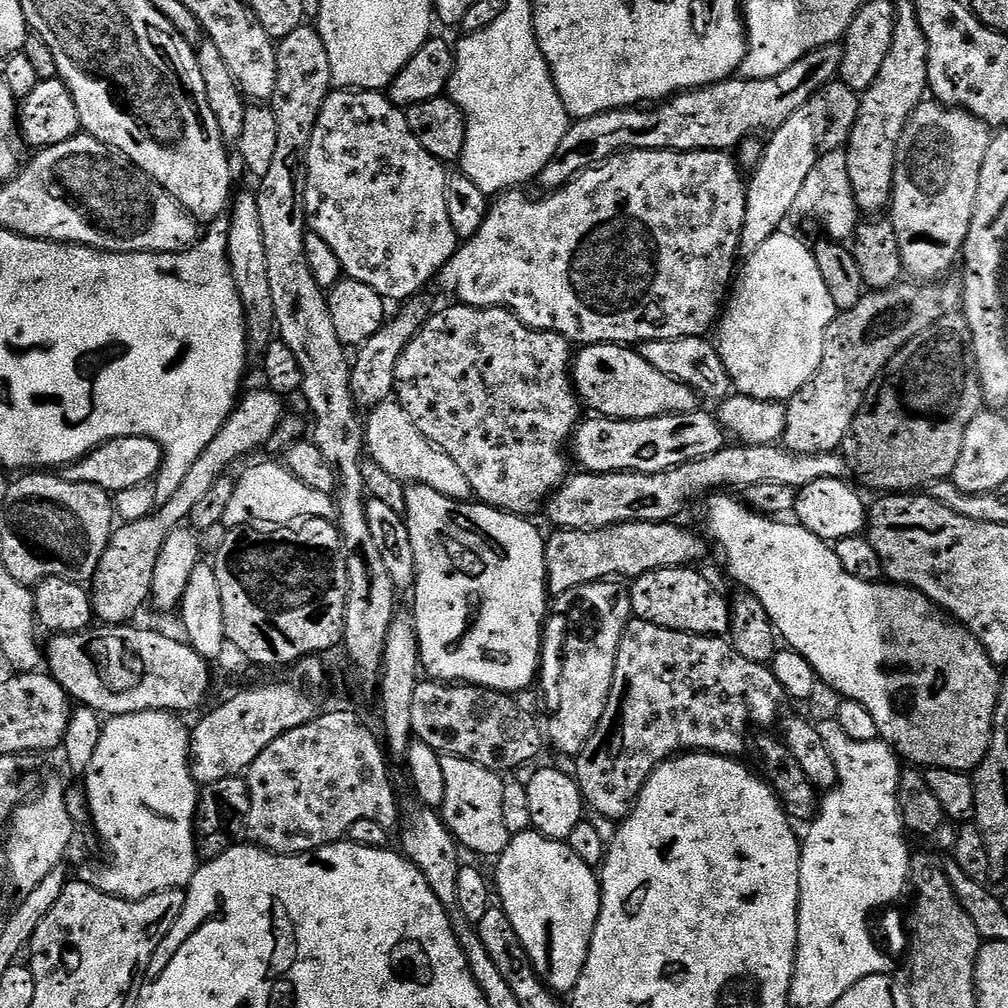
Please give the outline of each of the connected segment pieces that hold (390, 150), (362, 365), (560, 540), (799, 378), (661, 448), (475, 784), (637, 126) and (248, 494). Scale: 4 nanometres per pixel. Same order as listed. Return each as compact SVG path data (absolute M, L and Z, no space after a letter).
M342 88L339 90L329 91L328 96L325 97L320 107L320 113L318 114L316 121L314 122L314 128L310 134L310 142L308 143L308 154L304 158L304 215L306 217L306 224L311 231L318 234L318 238L322 238L322 242L326 242L326 246L330 246L330 250L334 250L334 254L338 254L338 262L342 269L343 275L349 280L357 280L358 282L366 282L366 286L370 286L374 289L379 296L383 296L385 301L392 302L392 300L400 300L399 302L407 301L409 298L415 297L416 292L428 279L435 277L439 273L440 269L444 267L445 261L452 257L458 247L458 237L454 226L450 226L450 213L446 210L446 182L448 181L449 173L444 172L445 165L441 161L435 160L428 151L422 146L422 142L418 142L418 138L414 138L414 134L410 130L408 125L408 117L397 105L393 104L388 99L387 95L383 91L369 92L367 88Z
M412 298L403 305L404 308L396 317L389 319L384 327L366 341L359 345L360 352L354 356L354 367L352 368L352 394L356 398L357 405L375 406L387 401L393 395L396 387L396 366L402 350L420 332L420 327L427 322L430 315L430 307L421 298Z
M630 520L605 528L556 528L553 533L552 537L547 537L544 546L548 590L553 597L612 577L635 578L654 568L695 565L695 560L707 554L709 544L703 535L700 537L698 533L679 528L676 522L667 520Z
M788 230L775 232L770 238L766 238L766 242L762 242L762 246L758 246L758 250L751 252L745 260L748 261L745 264L743 261L742 267L739 269L738 275L734 280L734 291L729 295L720 313L719 321L714 328L716 352L722 358L722 362L728 371L728 376L732 380L733 389L739 395L754 396L760 400L787 402L791 400L795 392L799 392L811 380L812 376L818 370L818 366L822 362L822 350L824 349L826 330L830 326L830 322L837 316L838 309L834 298L830 294L830 290L826 286L826 278L822 278L822 270L818 270L815 251L811 247L807 248L798 237L791 236Z
M700 406L692 412L667 412L665 416L637 420L616 420L599 414L589 417L577 424L570 441L571 455L585 472L665 472L726 446L726 433L719 419L703 412Z
M444 754L440 761L444 783L442 819L455 836L457 845L468 847L480 856L499 857L510 839L510 833L503 824L504 781L501 773L491 772L466 756Z
M824 42L821 48L800 56L789 68L781 67L776 75L761 80L729 78L704 88L677 92L647 106L614 108L593 116L579 117L569 123L566 138L558 146L554 158L540 172L538 184L544 190L555 190L582 170L600 164L617 152L630 148L706 152L732 150L759 128L775 130L794 114L818 89L837 79L842 66L843 43Z
M276 462L276 464L256 464L238 476L236 489L230 498L230 506L226 506L223 523L228 528L242 528L253 522L259 522L261 525L288 524L292 520L302 520L306 516L335 521L337 519L335 499L327 492L320 492L316 488L306 486L306 482L298 479L290 469L284 467L283 463Z

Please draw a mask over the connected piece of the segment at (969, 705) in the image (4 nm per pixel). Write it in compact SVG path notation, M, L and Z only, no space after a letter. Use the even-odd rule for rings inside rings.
M732 494L722 495L726 496L712 496L708 500L709 533L707 532L707 535L713 541L716 539L720 543L720 552L724 555L724 564L728 567L729 574L740 583L740 586L746 586L747 591L760 599L766 614L770 614L779 639L787 647L802 654L802 658L806 658L806 662L810 662L810 666L814 666L817 677L823 683L825 680L834 691L841 692L839 694L841 697L854 702L862 702L862 706L866 706L866 710L870 710L874 722L878 722L879 739L883 740L885 744L891 744L905 761L908 759L908 762L916 766L949 768L955 772L971 773L984 757L984 751L988 749L988 740L992 737L992 715L996 709L996 699L1000 693L1002 679L1001 673L996 673L999 672L997 665L993 664L988 656L988 651L977 642L975 636L963 624L941 611L917 588L910 588L895 582L877 582L858 578L852 572L847 572L842 566L842 562L838 562L838 554L829 541L819 540L815 534L803 528L798 522L779 524L781 522L779 519L747 507L743 499L735 500Z

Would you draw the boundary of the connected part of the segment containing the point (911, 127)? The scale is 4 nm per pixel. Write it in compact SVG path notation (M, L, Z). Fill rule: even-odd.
M935 98L925 99L910 114L910 118L902 130L900 141L896 147L896 173L892 179L890 219L894 226L894 234L898 234L898 246L902 254L902 262L909 273L912 271L913 274L916 275L913 277L919 278L924 282L935 281L937 278L945 275L943 272L946 271L955 260L957 263L957 261L961 259L964 243L966 242L966 234L970 230L970 218L973 215L972 207L974 206L974 198L978 194L978 174L982 174L982 158L986 158L989 139L990 128L983 120L980 120L979 117L973 116L971 112L967 112L962 108L954 108L946 104L941 104L940 101Z

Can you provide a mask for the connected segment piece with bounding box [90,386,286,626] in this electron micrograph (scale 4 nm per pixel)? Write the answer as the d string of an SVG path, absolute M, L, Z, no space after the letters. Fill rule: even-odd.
M264 386L247 392L239 397L236 407L228 415L228 421L220 427L214 440L197 455L182 486L178 487L173 496L167 497L151 515L141 520L121 523L113 531L100 565L90 581L92 611L97 621L108 626L123 624L131 621L135 612L149 603L154 566L158 562L158 554L162 554L162 546L169 532L191 517L194 506L208 493L210 486L214 486L216 479L229 471L228 467L239 456L269 443L277 425L286 415L284 404L280 401L283 400L281 393Z

